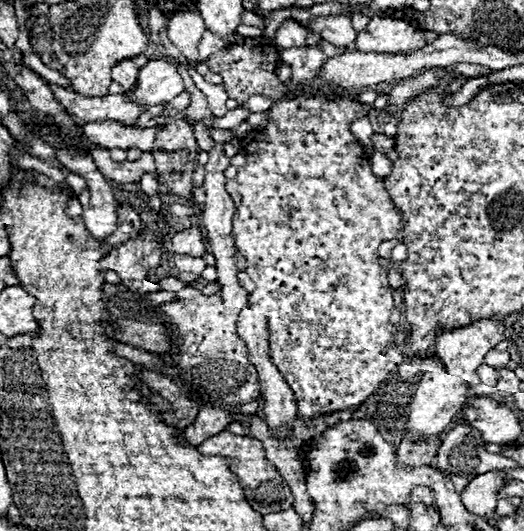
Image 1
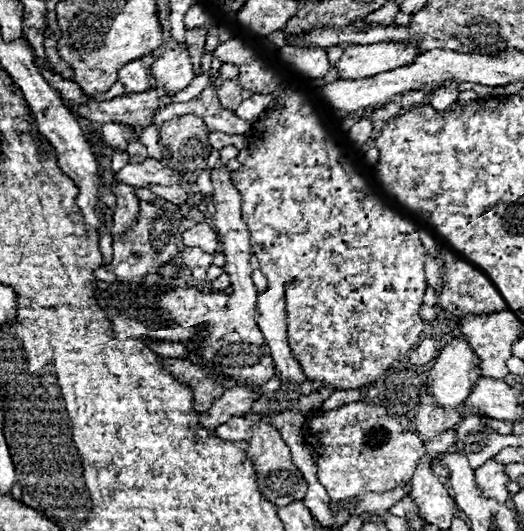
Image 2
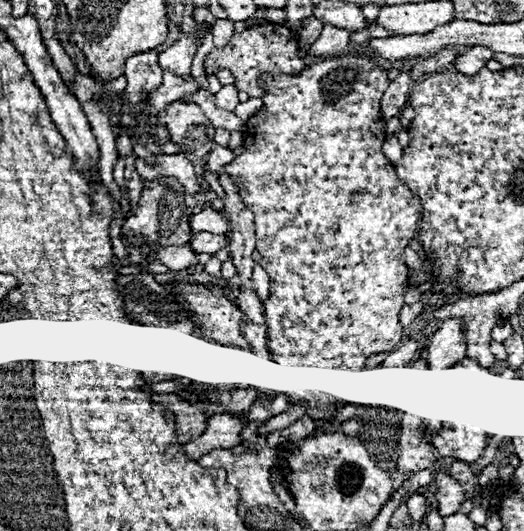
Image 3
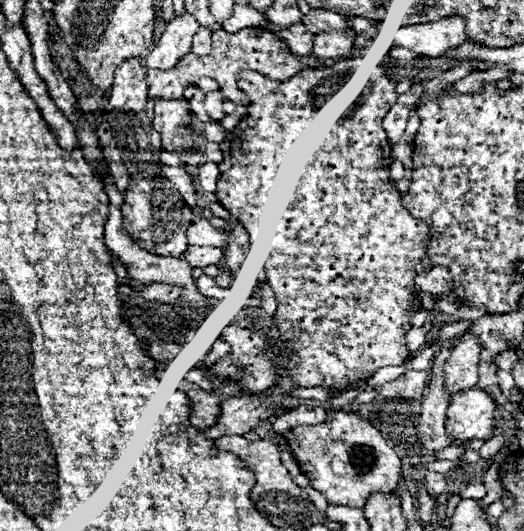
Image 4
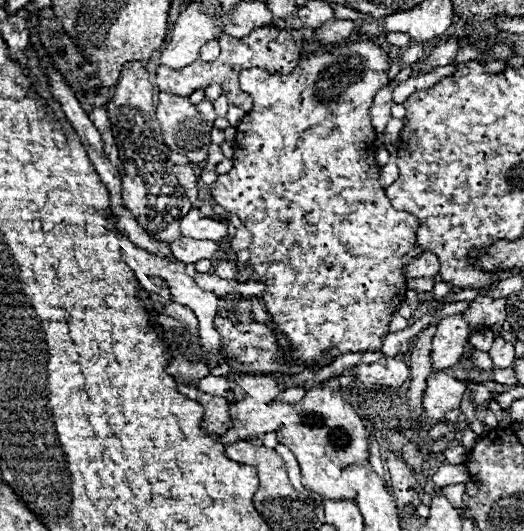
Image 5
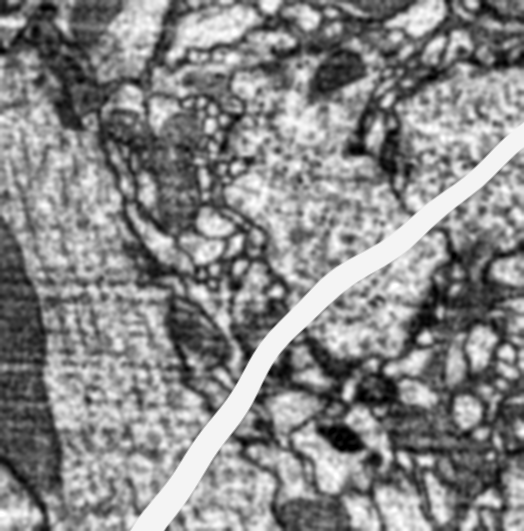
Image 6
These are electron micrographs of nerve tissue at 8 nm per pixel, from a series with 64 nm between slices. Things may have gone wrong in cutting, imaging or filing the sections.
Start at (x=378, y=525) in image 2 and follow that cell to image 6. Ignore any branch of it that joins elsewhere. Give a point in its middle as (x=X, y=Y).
(x=363, y=516)

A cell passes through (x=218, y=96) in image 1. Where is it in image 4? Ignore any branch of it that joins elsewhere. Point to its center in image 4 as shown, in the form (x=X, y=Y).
(x=213, y=105)

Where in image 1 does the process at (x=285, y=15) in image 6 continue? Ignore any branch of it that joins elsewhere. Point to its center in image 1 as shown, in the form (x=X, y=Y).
(x=337, y=31)

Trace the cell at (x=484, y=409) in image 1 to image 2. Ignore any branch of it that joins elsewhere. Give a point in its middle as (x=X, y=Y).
(x=496, y=400)

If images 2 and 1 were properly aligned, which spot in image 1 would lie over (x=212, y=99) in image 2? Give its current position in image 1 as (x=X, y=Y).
(x=201, y=107)

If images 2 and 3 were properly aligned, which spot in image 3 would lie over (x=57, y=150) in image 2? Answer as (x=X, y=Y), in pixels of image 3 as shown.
(x=67, y=144)

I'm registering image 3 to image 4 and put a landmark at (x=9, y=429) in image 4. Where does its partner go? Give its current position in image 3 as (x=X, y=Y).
(x=15, y=456)

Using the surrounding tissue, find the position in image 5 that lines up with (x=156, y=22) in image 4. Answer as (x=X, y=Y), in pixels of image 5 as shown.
(x=164, y=24)

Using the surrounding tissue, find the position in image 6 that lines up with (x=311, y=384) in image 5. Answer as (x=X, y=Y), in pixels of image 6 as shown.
(x=344, y=404)

